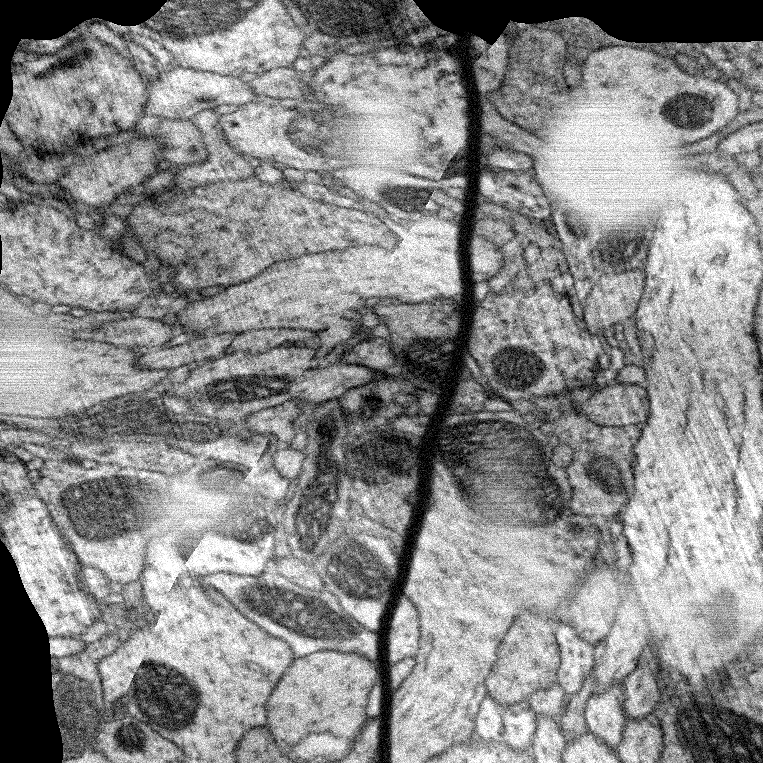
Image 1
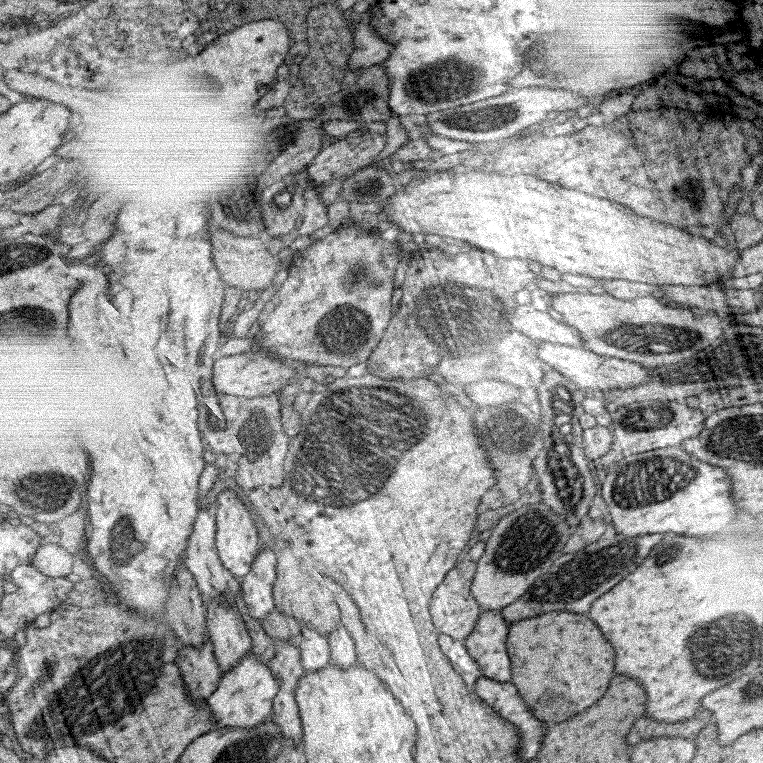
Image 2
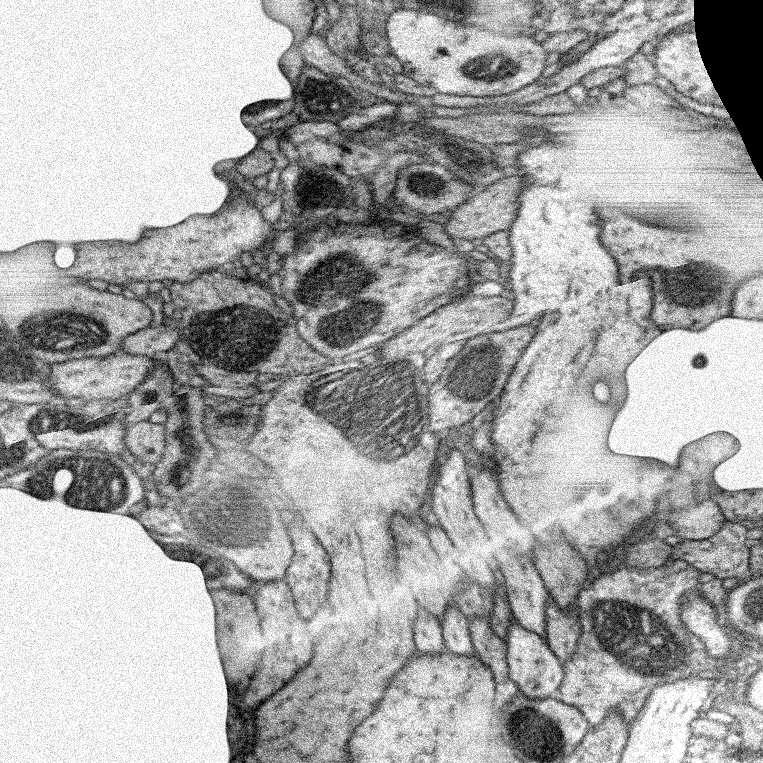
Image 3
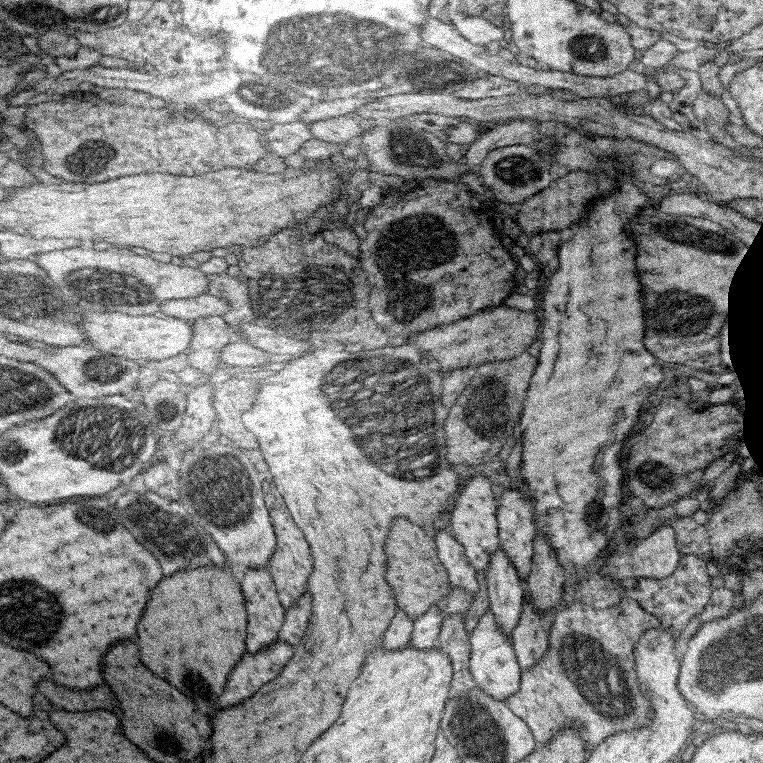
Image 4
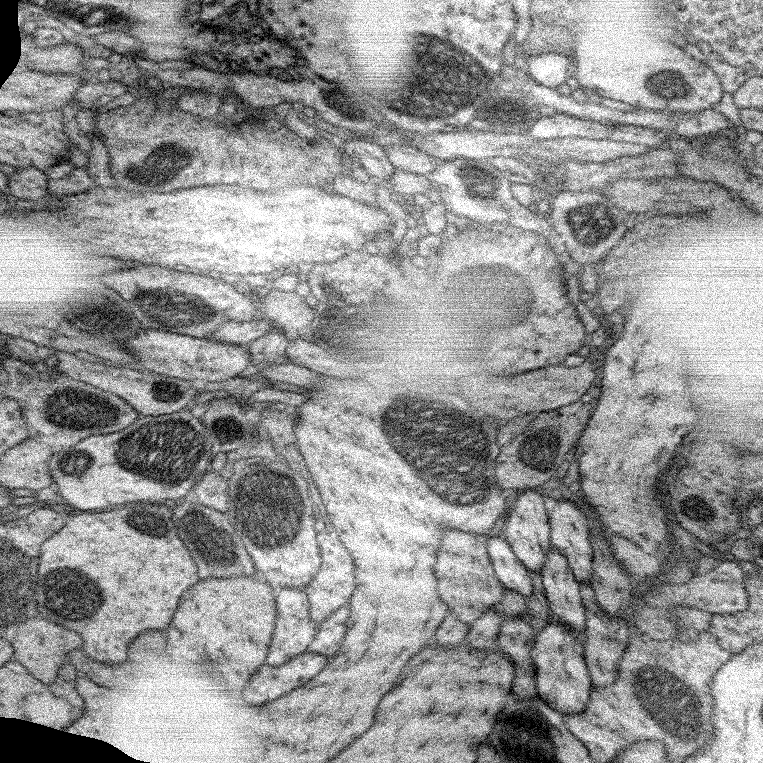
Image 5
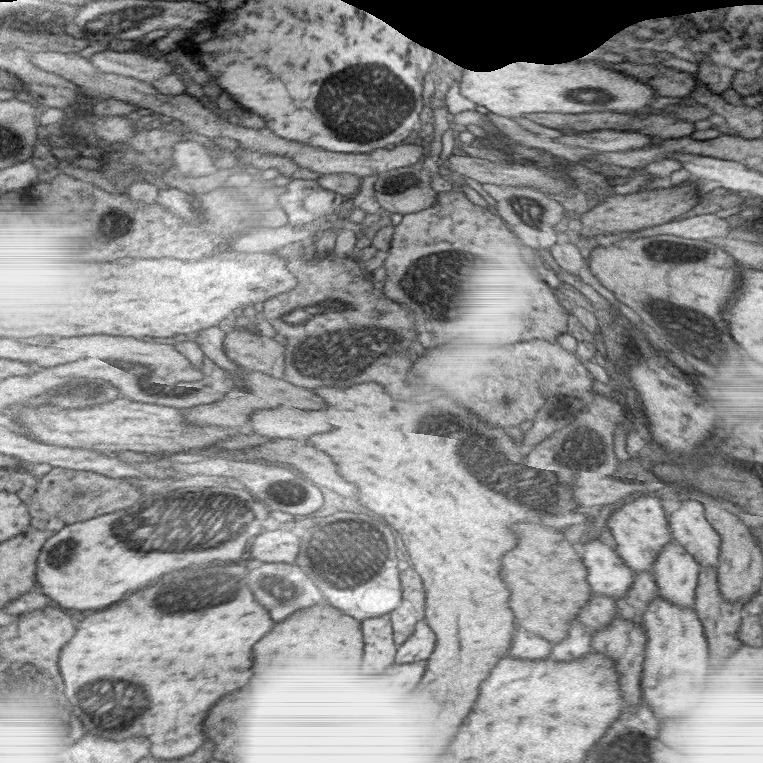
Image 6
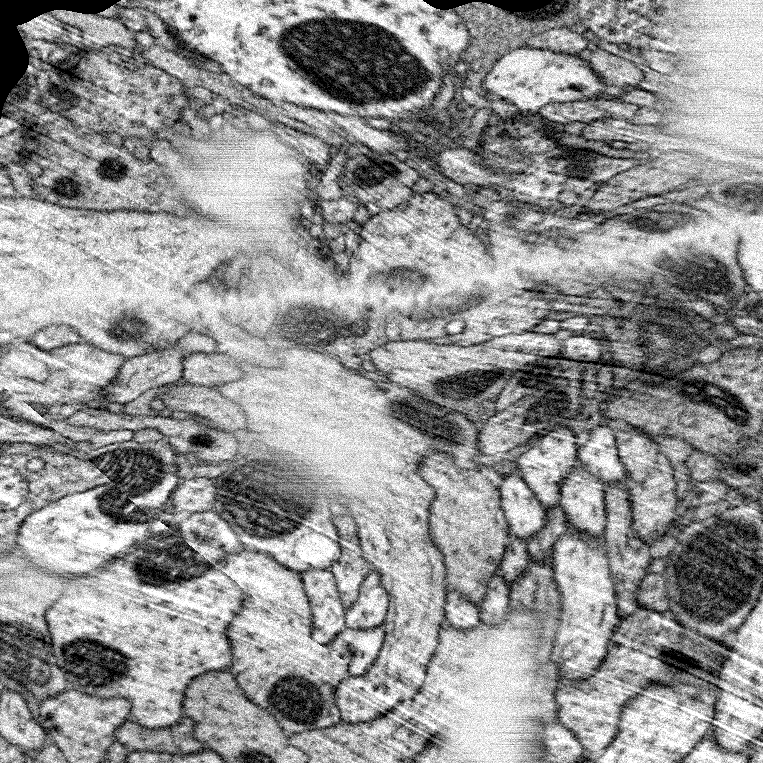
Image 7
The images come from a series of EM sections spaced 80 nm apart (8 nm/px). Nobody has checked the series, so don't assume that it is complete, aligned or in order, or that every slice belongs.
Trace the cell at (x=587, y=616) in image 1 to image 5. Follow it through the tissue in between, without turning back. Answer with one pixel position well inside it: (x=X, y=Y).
(x=528, y=536)

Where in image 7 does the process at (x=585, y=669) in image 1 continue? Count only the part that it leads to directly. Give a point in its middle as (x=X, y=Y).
(x=525, y=515)

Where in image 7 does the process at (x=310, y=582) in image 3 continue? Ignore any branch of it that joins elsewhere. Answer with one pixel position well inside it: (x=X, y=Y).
(x=348, y=571)

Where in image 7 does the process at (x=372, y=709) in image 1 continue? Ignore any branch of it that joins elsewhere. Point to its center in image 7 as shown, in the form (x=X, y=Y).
(x=329, y=616)

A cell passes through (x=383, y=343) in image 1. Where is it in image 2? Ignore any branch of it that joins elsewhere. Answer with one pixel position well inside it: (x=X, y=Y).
(x=540, y=326)

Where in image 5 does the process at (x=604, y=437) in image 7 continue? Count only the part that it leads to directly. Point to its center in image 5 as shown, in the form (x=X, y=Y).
(x=568, y=525)

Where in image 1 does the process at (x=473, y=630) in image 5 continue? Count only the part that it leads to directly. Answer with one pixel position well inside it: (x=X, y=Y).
(x=519, y=720)

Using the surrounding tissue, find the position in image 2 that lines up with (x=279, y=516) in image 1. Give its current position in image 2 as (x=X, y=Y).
(x=596, y=490)

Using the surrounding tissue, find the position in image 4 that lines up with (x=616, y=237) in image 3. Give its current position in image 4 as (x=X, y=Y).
(x=661, y=260)

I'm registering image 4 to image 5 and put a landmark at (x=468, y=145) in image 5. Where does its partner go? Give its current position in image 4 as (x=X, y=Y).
(x=391, y=107)

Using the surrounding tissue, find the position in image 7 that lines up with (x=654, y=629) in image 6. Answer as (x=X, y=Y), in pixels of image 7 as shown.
(x=563, y=592)

